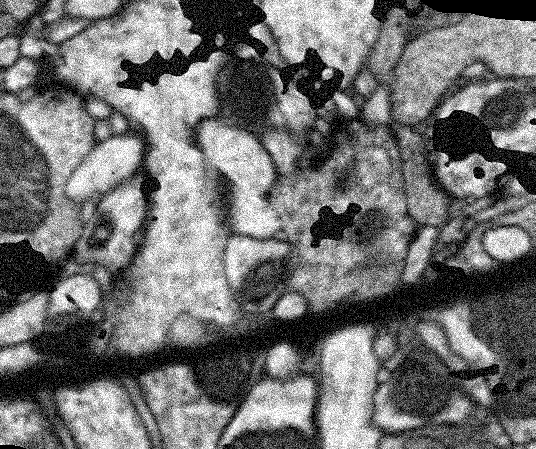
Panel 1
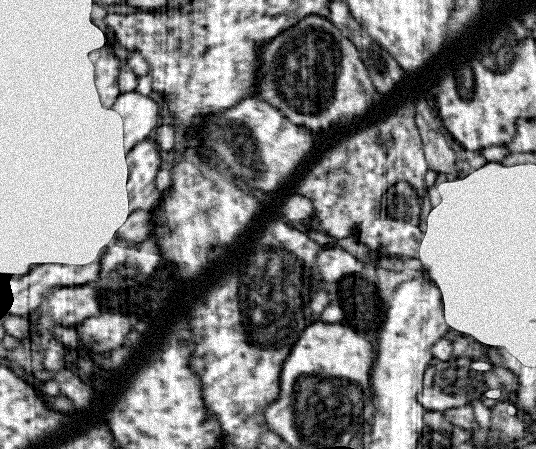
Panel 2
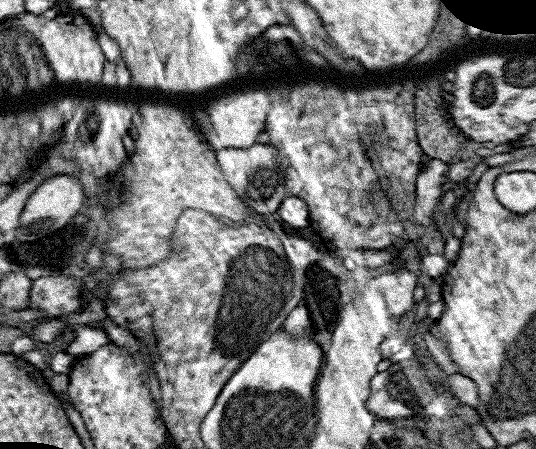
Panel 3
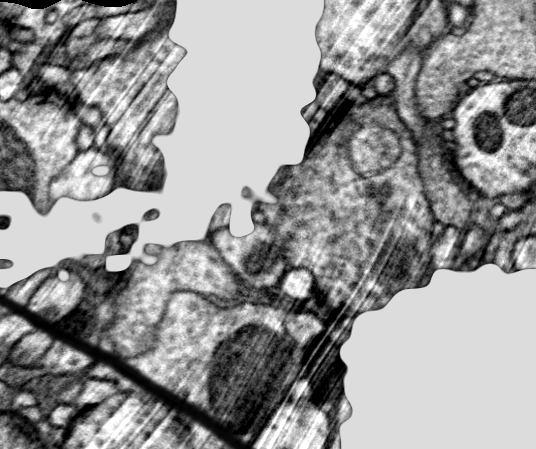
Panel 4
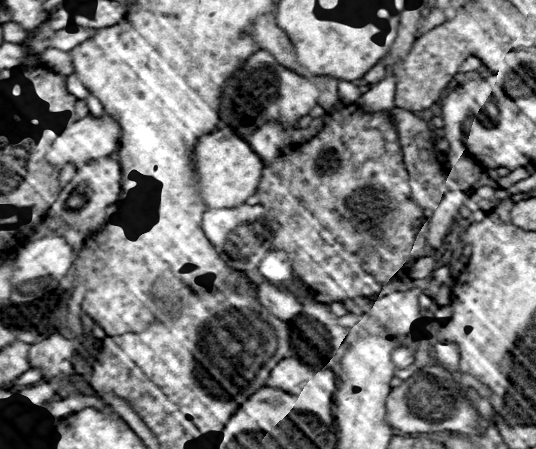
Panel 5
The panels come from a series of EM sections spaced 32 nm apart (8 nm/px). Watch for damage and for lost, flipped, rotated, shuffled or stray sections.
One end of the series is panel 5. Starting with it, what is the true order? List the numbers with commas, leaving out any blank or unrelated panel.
5, 1, 3, 4, 2

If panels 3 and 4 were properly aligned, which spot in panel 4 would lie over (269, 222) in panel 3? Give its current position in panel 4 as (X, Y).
(267, 298)

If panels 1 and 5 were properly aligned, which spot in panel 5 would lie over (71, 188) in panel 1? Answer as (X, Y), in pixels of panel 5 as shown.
(50, 156)

